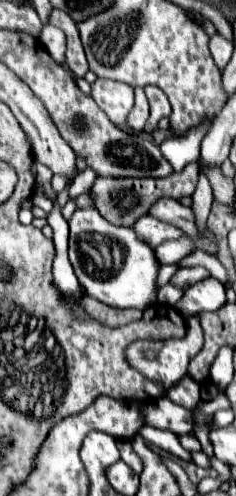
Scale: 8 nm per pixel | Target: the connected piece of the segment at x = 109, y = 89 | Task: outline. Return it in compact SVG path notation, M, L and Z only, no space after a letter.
M96 80L92 84L92 98L100 106L100 110L110 118L110 122L121 128L128 129L126 116L134 106L134 88L124 82L114 80Z

